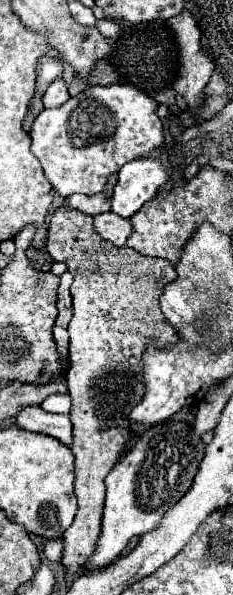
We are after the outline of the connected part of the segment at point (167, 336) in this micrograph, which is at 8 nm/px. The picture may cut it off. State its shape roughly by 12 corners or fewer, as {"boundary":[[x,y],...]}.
{"boundary":[[59,207],[45,243],[73,275],[67,383],[79,509],[61,563],[83,569],[105,477],[129,439],[143,335],[167,259],[115,247]]}

